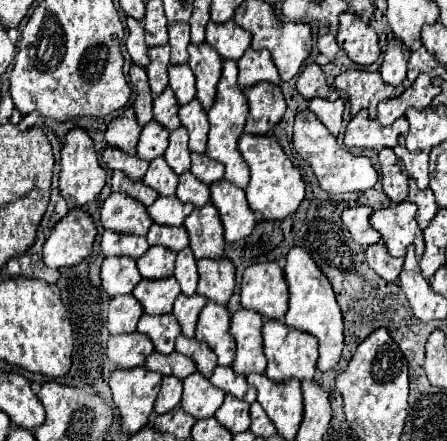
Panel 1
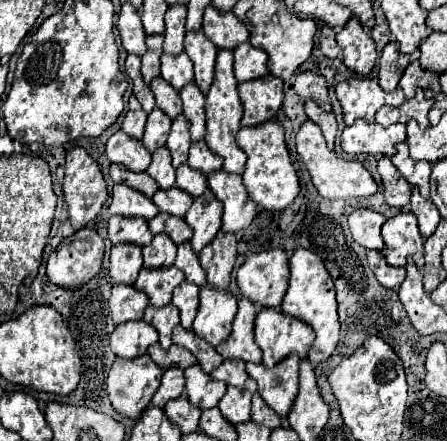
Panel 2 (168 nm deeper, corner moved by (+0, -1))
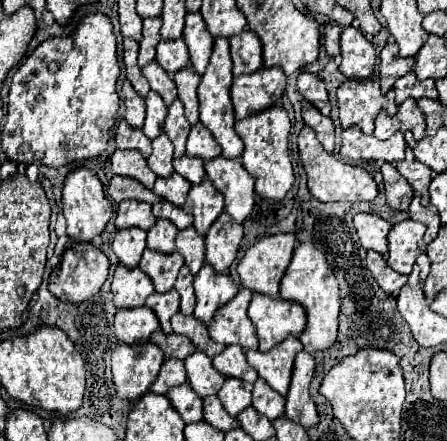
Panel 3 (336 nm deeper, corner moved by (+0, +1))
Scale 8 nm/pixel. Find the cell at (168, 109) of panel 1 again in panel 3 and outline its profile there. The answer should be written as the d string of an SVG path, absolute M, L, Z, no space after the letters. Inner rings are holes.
M150 61L142 71L150 83L150 89L160 93L164 103L170 105L176 99L176 85L174 85L172 77L158 65L158 61Z

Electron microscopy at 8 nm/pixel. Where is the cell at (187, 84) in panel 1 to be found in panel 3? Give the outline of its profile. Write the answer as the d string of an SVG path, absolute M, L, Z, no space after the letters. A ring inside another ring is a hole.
M178 37L176 41L160 41L158 43L158 53L156 53L156 61L168 71L168 73L176 73L178 69L184 69L190 65L190 55L188 55L188 47L184 45L184 39Z

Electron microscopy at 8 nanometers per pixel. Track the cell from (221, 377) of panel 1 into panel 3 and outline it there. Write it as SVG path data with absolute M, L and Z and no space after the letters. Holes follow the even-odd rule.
M228 345L220 355L212 359L214 367L224 373L226 377L242 377L242 373L248 369L248 361L244 357L244 349L240 345Z

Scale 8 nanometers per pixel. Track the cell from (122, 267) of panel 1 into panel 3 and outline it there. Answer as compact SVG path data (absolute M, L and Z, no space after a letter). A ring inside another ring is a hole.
M136 227L118 231L112 241L112 249L122 265L126 265L130 269L136 267L142 257L142 251L146 249L146 231L136 229Z

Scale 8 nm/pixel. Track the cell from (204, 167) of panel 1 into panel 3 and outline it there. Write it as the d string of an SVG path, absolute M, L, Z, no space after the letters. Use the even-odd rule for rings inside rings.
M202 123L192 125L188 141L186 141L186 155L210 161L210 159L218 157L220 151L222 151L220 145L216 143L216 139L212 137L212 133Z

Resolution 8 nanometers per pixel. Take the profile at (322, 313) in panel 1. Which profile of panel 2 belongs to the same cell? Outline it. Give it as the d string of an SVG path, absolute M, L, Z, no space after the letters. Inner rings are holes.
M296 249L294 255L290 257L290 287L282 301L282 313L294 319L300 319L314 329L316 341L312 343L312 349L308 353L308 361L312 363L312 367L326 361L334 353L340 341L340 323L338 323L338 313L336 313L334 283L324 263L320 261L320 257L316 257L316 253L308 249Z

